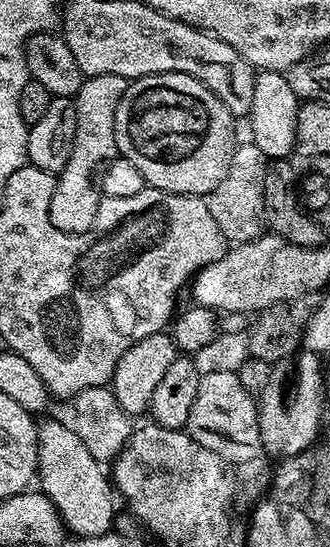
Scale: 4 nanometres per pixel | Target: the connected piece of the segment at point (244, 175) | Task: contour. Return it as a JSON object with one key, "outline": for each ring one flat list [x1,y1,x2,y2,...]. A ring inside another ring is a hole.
{"outline":[[251,144,236,145,230,151,229,165,215,190,204,197,207,210,211,210,211,218,223,230,226,241,234,245,246,244,262,235,266,227,265,207,263,206,263,178,267,158,259,150,259,146]]}

